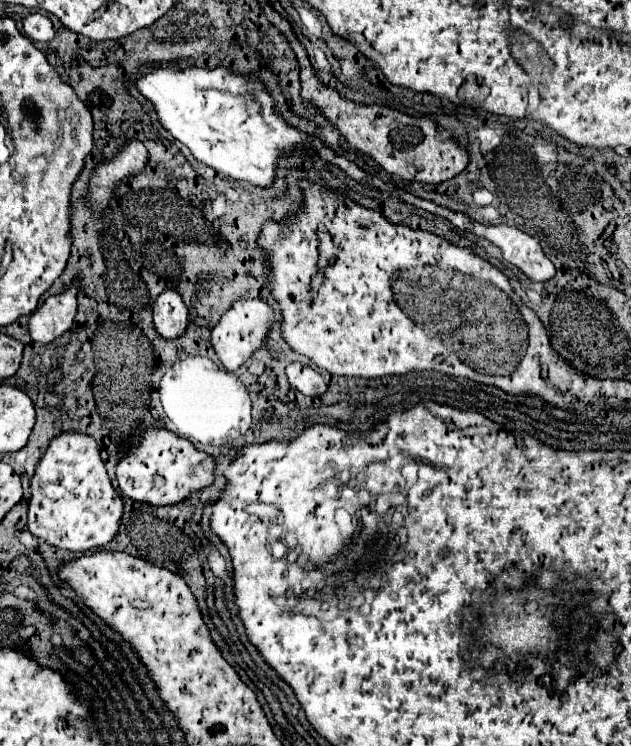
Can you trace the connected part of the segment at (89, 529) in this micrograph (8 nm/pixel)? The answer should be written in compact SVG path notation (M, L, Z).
M82 432L56 436L32 478L28 500L28 530L44 542L70 552L104 548L120 530L124 500L112 488L94 438Z

